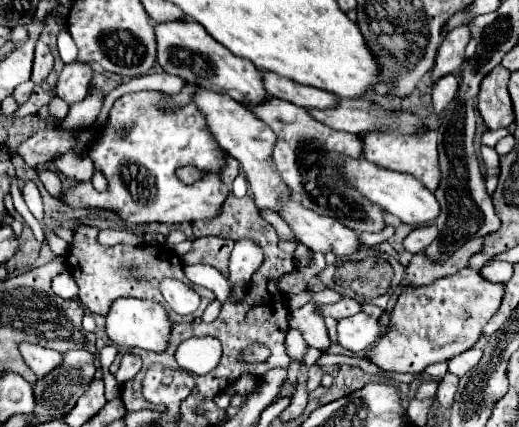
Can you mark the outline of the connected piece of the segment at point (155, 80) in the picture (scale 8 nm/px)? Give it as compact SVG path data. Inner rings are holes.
M166 72L133 78L128 83L119 85L105 96L102 109L94 123L94 128L98 129L104 126L114 102L127 93L156 90L173 95L178 93L184 84L185 81L181 77Z

